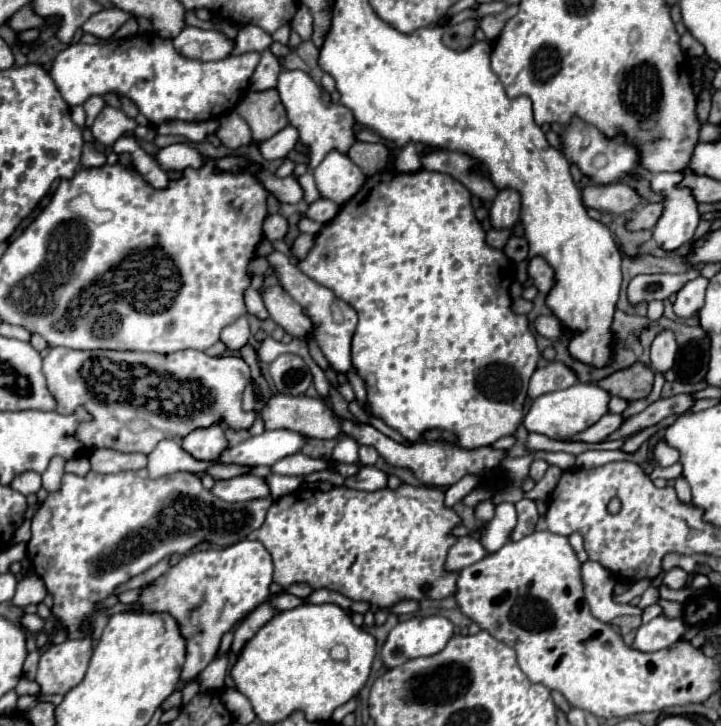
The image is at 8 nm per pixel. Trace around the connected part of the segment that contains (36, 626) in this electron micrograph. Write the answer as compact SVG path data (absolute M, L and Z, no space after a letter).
M23 614L19 618L19 624L21 624L21 628L25 628L33 636L43 628L43 620L37 614Z

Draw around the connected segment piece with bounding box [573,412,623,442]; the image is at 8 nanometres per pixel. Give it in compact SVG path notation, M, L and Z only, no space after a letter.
M609 412L595 426L587 428L583 434L577 434L573 440L579 440L579 442L601 442L609 434L613 434L615 430L619 430L621 424L623 424L623 416Z

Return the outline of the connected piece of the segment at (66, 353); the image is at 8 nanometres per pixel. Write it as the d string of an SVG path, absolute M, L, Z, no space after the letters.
M51 348L43 358L43 374L47 378L47 390L57 402L55 412L73 414L83 406L93 418L81 422L75 430L75 438L83 444L85 452L109 448L121 454L149 454L163 438L183 440L187 434L213 424L223 424L235 432L249 430L257 420L255 410L243 410L243 390L251 384L249 364L239 356L207 356L201 350L179 350L173 354L149 354L149 352L119 352L119 350L71 350Z

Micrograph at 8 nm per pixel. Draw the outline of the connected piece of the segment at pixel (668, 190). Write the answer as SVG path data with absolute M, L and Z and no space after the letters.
M679 170L679 172L661 172L661 174L655 174L653 180L651 180L653 192L657 192L657 194L663 196L663 214L661 214L659 222L653 228L653 240L663 250L677 250L679 246L687 244L695 236L697 224L701 220L701 214L697 210L697 202L695 202L693 194L691 194L691 188L677 186L683 178L685 178L685 170Z

